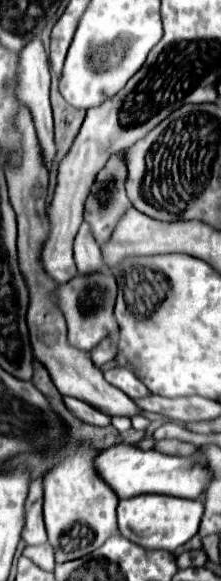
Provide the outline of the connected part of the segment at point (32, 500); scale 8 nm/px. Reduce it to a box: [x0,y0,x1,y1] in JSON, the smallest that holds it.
[21,480,47,546]

